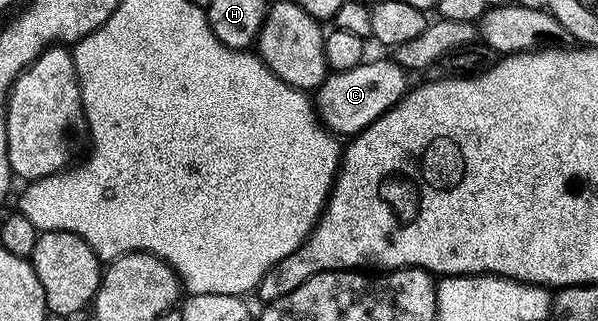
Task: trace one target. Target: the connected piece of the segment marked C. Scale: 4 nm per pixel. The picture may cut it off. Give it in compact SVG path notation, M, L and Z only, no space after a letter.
M384 58L378 59L377 62L365 60L349 70L338 70L329 73L321 86L314 92L314 105L320 121L324 124L325 130L337 136L343 136L343 134L355 136L370 124L374 124L374 120L381 118L391 106L398 104L401 98L408 93L409 89L410 81L408 82L403 68L398 63L387 62Z

